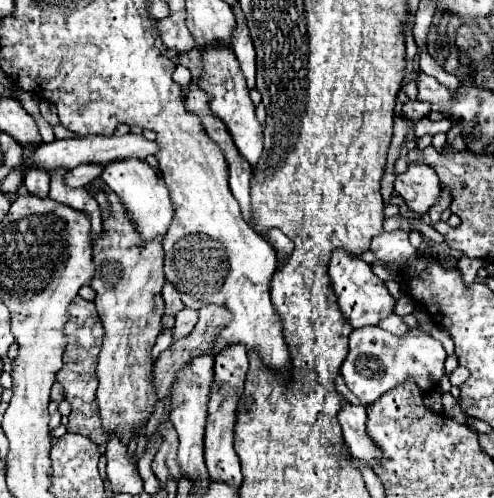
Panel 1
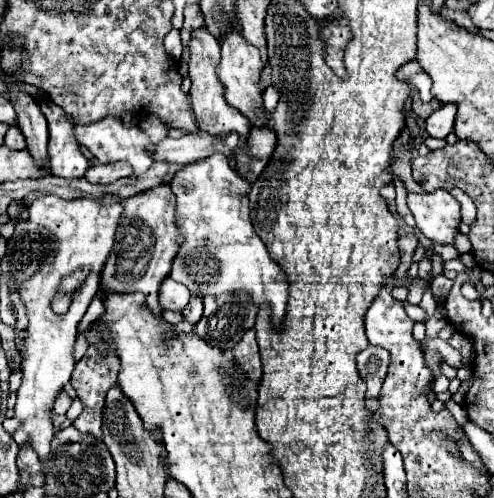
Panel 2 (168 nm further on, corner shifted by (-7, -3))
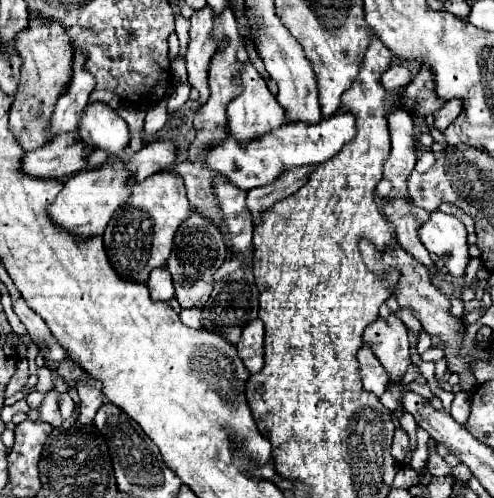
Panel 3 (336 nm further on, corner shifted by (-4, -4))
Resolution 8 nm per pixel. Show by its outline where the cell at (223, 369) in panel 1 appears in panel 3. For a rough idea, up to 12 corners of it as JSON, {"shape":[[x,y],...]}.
{"shape":[[263,322],[245,326],[237,352],[253,374],[263,368]]}

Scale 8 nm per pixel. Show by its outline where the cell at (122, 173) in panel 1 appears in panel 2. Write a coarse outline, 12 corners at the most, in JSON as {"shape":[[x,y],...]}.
{"shape":[[116,117],[76,125],[99,163],[130,163],[130,179],[152,165],[154,145]]}

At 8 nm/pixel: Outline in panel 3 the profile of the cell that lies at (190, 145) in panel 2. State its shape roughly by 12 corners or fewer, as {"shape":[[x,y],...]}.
{"shape":[[353,114],[285,124],[205,152],[237,188],[333,158],[357,134]]}

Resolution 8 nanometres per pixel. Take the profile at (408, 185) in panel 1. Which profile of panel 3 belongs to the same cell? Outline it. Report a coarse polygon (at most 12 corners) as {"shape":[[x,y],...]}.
{"shape":[[435,210],[419,228],[429,252],[459,278],[471,260],[467,230]]}

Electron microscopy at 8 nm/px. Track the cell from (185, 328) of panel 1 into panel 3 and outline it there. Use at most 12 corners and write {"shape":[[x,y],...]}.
{"shape":[[189,214],[167,270],[181,308],[205,306],[227,258],[219,228]]}

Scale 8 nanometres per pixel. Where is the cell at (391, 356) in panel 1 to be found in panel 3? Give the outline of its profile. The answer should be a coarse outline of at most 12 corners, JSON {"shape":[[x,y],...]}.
{"shape":[[369,346],[361,348],[359,376],[363,390],[381,396],[389,374]]}

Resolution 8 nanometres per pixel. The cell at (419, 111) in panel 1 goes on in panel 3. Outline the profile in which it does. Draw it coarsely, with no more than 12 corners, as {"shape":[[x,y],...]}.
{"shape":[[419,68],[405,88],[405,108],[417,116],[445,104],[433,94],[433,74]]}

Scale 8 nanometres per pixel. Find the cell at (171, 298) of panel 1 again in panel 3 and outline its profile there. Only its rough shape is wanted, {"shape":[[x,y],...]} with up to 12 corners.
{"shape":[[167,268],[149,274],[147,288],[153,300],[167,302],[175,296]]}

